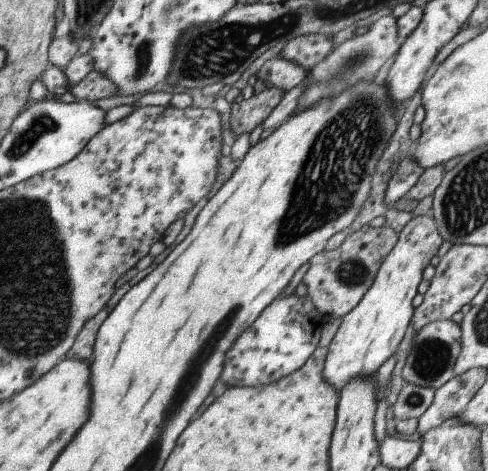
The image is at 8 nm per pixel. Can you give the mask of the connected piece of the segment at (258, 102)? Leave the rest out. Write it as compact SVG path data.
M265 88L259 94L253 94L241 102L234 102L231 105L230 127L236 137L244 132L252 132L256 126L270 116L270 112L276 108L286 92L278 88Z

